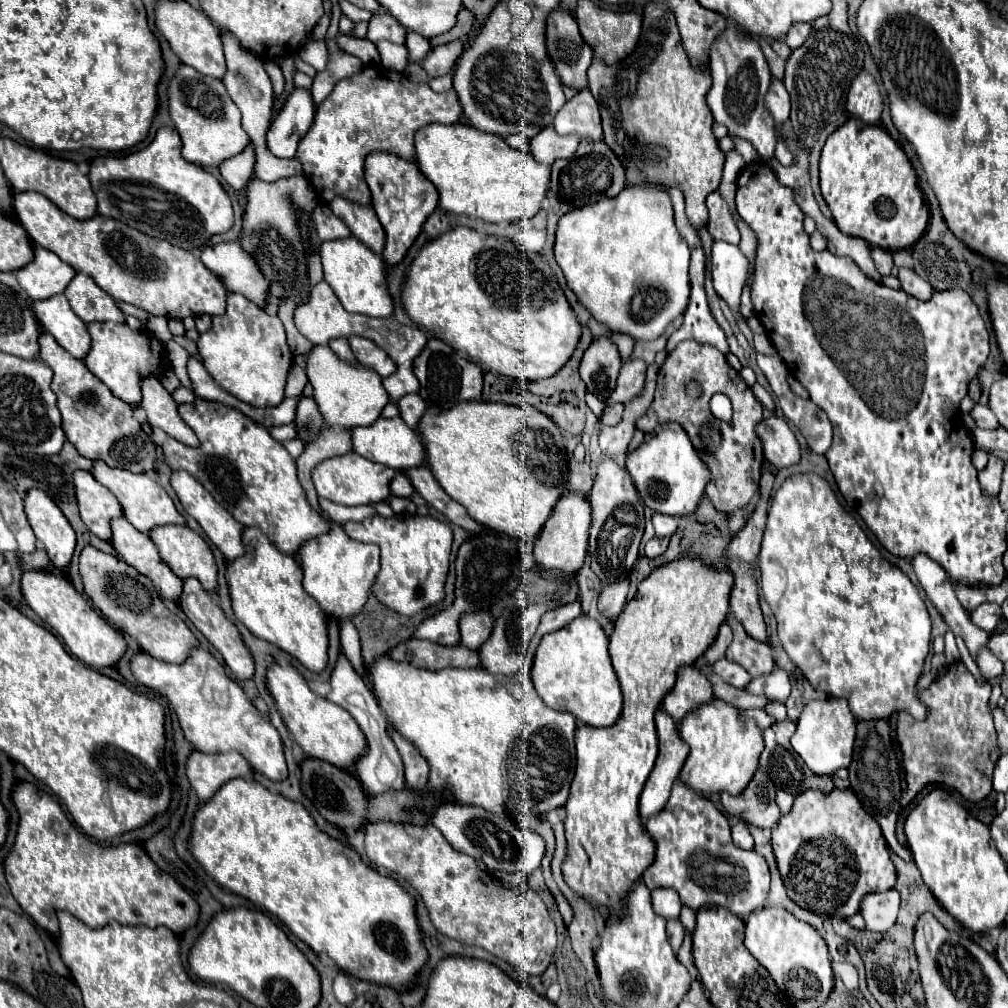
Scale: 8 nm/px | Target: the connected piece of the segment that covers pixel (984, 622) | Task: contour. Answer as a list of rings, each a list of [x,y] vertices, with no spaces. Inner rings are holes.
[[[981,603],[979,607],[975,607],[969,613],[969,619],[977,627],[981,627],[983,631],[987,631],[987,633],[993,633],[995,631],[999,617],[1001,617],[1001,607],[995,605],[995,603]]]

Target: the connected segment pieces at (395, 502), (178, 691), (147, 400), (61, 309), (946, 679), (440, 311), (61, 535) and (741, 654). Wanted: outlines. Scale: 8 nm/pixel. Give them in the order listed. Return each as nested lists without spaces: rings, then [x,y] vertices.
[[[391,497],[389,504],[395,513],[406,512],[411,515],[417,513],[417,506],[409,498]]]
[[[203,647],[191,649],[185,663],[165,663],[157,661],[147,653],[137,653],[131,657],[133,677],[163,693],[173,705],[181,731],[193,749],[201,753],[219,753],[219,751],[237,751],[241,753],[253,771],[263,773],[271,781],[287,779],[287,765],[283,757],[283,743],[277,729],[271,721],[257,711],[249,701],[245,691],[227,677],[221,663]]]
[[[153,375],[143,377],[141,381],[141,407],[147,413],[147,423],[151,427],[159,427],[163,429],[169,437],[189,445],[189,447],[197,447],[199,439],[193,433],[191,427],[187,427],[183,423],[183,419],[177,413],[177,403],[173,401],[171,393],[161,385],[161,381]]]
[[[53,295],[43,301],[33,303],[33,313],[43,327],[51,333],[57,343],[77,359],[83,359],[89,349],[89,337],[85,323],[73,313],[65,295]]]
[[[959,661],[919,693],[919,701],[927,707],[923,721],[917,721],[907,711],[899,713],[897,741],[903,749],[909,783],[901,805],[907,805],[927,783],[945,783],[969,801],[981,801],[989,795],[991,773],[999,759],[997,733],[989,715],[989,697],[991,685],[977,685],[975,677]]]
[[[457,227],[429,241],[413,259],[401,287],[401,303],[407,315],[423,325],[429,335],[445,341],[463,357],[471,359],[481,371],[527,381],[547,379],[559,371],[581,337],[577,317],[567,303],[549,263],[537,253],[525,253],[515,241],[481,237],[475,229]]]
[[[29,489],[25,499],[25,515],[29,525],[47,551],[51,563],[59,569],[65,569],[75,551],[75,531],[69,521],[63,517],[61,509],[43,493],[41,489]]]
[[[727,617],[727,623],[733,631],[733,641],[727,649],[727,661],[733,661],[741,665],[751,677],[763,677],[769,675],[775,669],[775,659],[773,659],[773,649],[767,643],[755,641],[753,637],[747,635],[743,625],[735,621],[735,617]]]

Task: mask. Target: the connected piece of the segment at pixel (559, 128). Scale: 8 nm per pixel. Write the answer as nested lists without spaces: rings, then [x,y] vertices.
[[[585,89],[583,93],[577,93],[571,101],[567,101],[555,115],[553,127],[561,137],[573,133],[579,137],[579,141],[583,139],[589,139],[591,143],[603,141],[599,107],[591,91]]]

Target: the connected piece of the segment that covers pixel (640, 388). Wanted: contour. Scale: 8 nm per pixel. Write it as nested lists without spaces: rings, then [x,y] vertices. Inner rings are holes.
[[[631,359],[625,361],[621,371],[619,371],[619,379],[617,379],[617,389],[608,399],[605,409],[615,405],[615,403],[629,403],[631,399],[639,397],[645,391],[645,371],[647,365],[641,359]]]

